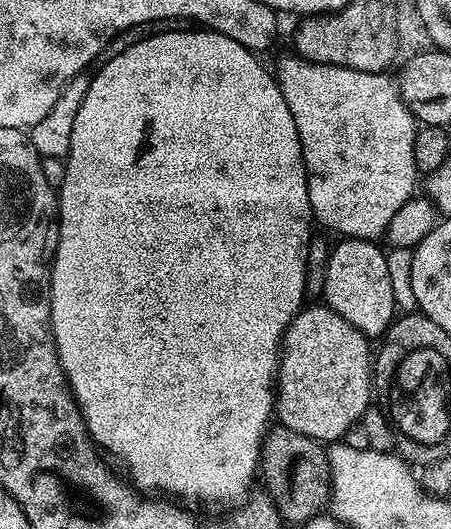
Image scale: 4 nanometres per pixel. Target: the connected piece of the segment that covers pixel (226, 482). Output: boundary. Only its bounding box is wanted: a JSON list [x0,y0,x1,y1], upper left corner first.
[48,28,314,506]

